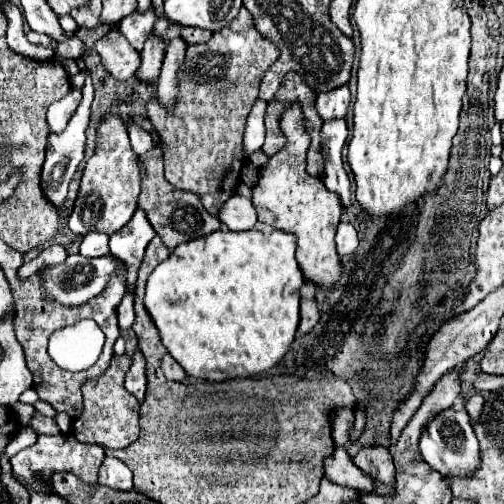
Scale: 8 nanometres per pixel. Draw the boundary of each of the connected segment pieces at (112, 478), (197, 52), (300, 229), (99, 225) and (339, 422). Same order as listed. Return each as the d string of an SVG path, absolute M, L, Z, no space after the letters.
M107 458L99 472L99 484L115 490L131 490L131 470L117 458Z
M241 8L229 28L213 32L205 44L187 46L185 62L177 72L179 96L175 106L163 106L157 96L147 102L147 118L161 136L167 182L177 190L197 194L211 214L217 214L239 182L245 166L245 120L257 100L259 82L277 56L277 46L255 30L251 12Z
M293 104L281 114L281 130L287 139L285 148L271 156L259 170L259 182L253 188L253 206L261 222L297 238L297 262L303 274L311 282L329 288L341 276L341 262L335 252L335 232L343 214L341 198L327 190L321 178L309 176L305 170L311 138L305 132L299 104Z
M105 116L97 134L99 136L95 156L89 158L83 170L79 196L69 216L69 228L75 234L87 234L87 232L113 234L121 230L137 210L141 174L139 174L139 158L129 146L127 126L119 116Z
M337 412L337 420L333 420L333 440L335 446L347 448L349 444L349 432L353 428L353 414L351 412Z

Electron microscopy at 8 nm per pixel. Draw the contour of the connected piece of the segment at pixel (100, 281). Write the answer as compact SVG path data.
M69 254L63 264L45 266L41 270L41 276L43 276L43 284L45 284L49 298L53 298L65 306L79 306L79 304L85 304L87 300L91 300L93 296L101 294L107 288L107 284L111 282L111 278L121 272L127 274L129 266L125 262L113 258L111 254L101 256L101 258L85 258L81 254Z

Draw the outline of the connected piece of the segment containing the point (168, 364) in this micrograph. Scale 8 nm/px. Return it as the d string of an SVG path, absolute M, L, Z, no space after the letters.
M167 352L167 354L163 356L163 360L161 360L161 370L163 370L163 374L165 374L169 380L183 380L183 378L187 378L185 370L179 368L179 364L169 356L169 352Z

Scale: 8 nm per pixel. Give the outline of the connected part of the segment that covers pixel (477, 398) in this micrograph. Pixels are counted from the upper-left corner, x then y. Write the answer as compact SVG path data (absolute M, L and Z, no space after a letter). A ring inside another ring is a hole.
M475 394L475 396L471 396L471 398L467 400L465 410L467 410L467 414L471 416L471 422L477 422L477 418L481 416L483 404L485 404L485 400L483 400L483 396L481 396L481 394Z

